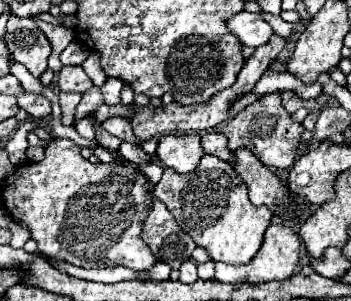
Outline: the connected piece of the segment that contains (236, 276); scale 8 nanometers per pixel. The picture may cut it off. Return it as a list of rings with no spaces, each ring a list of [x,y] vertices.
[[[270,225],[264,235],[264,243],[260,251],[254,255],[250,263],[244,265],[228,265],[216,263],[216,279],[222,283],[266,283],[274,279],[288,279],[292,277],[300,259],[300,237],[286,225]]]

